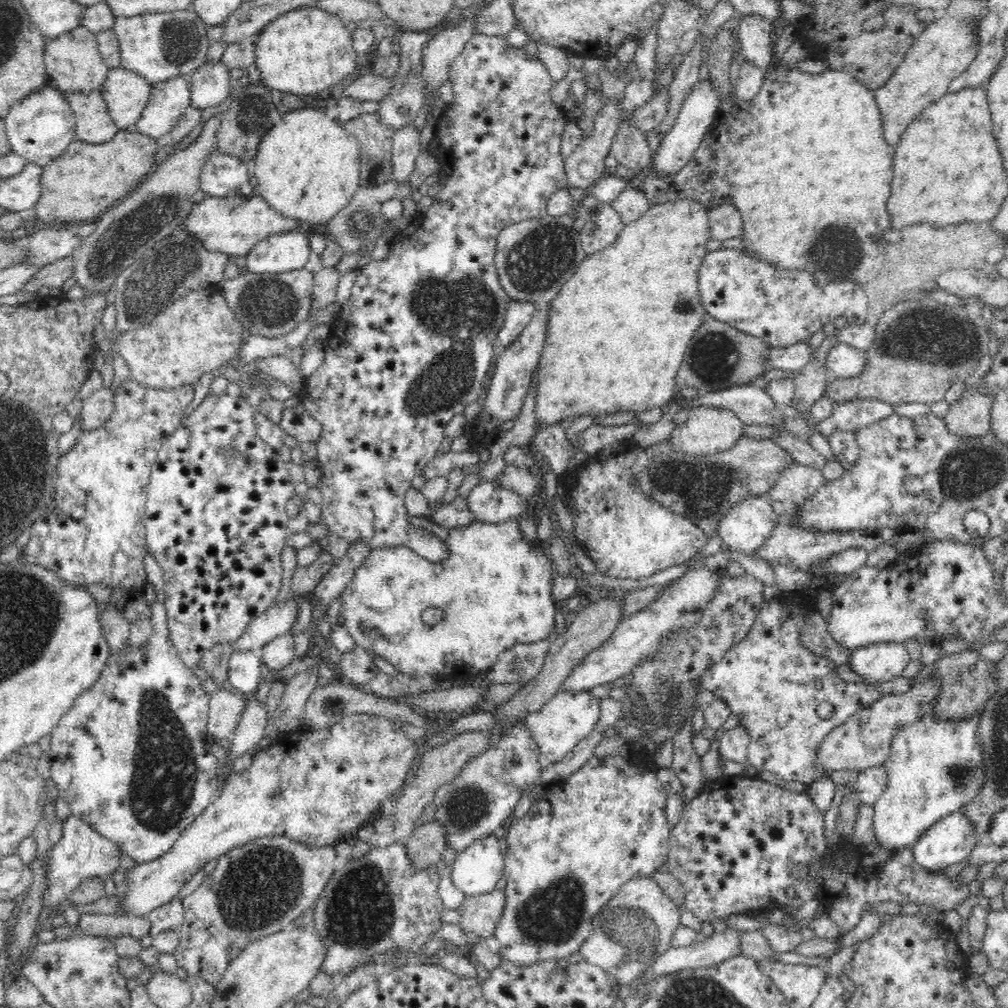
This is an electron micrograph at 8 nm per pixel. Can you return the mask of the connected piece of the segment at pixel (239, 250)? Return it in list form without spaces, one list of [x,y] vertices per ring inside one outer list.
[[[228,195],[220,198],[207,196],[202,202],[195,204],[182,226],[190,235],[198,237],[208,251],[222,252],[234,259],[246,256],[255,244],[266,240],[270,235],[294,231],[294,228],[300,226],[300,221],[276,212],[260,195]]]

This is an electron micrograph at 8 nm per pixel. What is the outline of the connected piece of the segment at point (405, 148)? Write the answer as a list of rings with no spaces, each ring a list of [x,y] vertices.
[[[410,124],[395,132],[392,147],[392,178],[400,183],[411,184],[414,163],[419,155],[419,130]]]

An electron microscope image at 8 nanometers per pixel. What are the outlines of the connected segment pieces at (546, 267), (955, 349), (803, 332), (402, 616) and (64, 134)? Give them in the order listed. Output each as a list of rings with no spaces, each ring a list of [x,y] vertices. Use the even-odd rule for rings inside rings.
[[[546,215],[503,228],[497,238],[495,265],[500,284],[512,300],[551,302],[587,256],[575,227],[575,216]]]
[[[932,297],[908,298],[883,312],[875,326],[874,343],[867,350],[866,368],[860,376],[847,379],[832,378],[825,390],[833,403],[852,399],[878,399],[892,405],[920,402],[931,405],[944,400],[948,389],[972,375],[974,366],[979,364],[978,342],[974,336],[972,319],[962,306],[944,305]]]
[[[720,247],[718,250],[708,251],[699,268],[698,286],[708,317],[714,317],[737,328],[740,332],[756,336],[769,348],[808,342],[817,330],[823,330],[826,323],[833,322],[838,316],[844,316],[850,323],[862,324],[866,322],[868,312],[866,292],[860,283],[838,278],[818,285],[814,274],[808,271],[774,268],[774,265],[766,263],[766,260],[758,259],[743,249]]]
[[[408,516],[407,518],[412,527],[418,527],[429,531],[436,537],[444,540],[447,544],[448,553],[447,560],[439,562],[430,562],[422,556],[414,553],[412,550],[406,547],[394,547],[394,548],[376,548],[370,552],[364,563],[356,570],[352,583],[348,585],[344,592],[342,592],[342,609],[340,616],[344,618],[343,625],[350,631],[350,635],[356,641],[356,646],[364,647],[368,653],[375,653],[381,656],[384,660],[387,660],[396,668],[398,672],[402,672],[407,676],[433,676],[437,680],[453,680],[453,681],[469,681],[472,678],[480,674],[486,674],[494,666],[494,662],[501,652],[504,652],[507,648],[514,646],[515,644],[531,642],[538,642],[548,638],[548,634],[555,628],[554,620],[557,613],[557,605],[552,599],[552,560],[549,555],[545,553],[545,550],[541,548],[537,539],[525,540],[520,527],[518,525],[518,518],[508,519],[501,523],[488,523],[474,521],[471,525],[464,525],[459,527],[443,527],[440,524],[436,524],[430,518],[419,516]],[[426,608],[440,608],[444,612],[444,617],[438,624],[426,624],[422,622],[422,612]]]
[[[44,86],[38,92],[22,98],[10,107],[4,120],[11,150],[23,156],[28,163],[45,167],[51,160],[62,156],[75,139],[75,117],[72,107],[66,101],[65,92]]]

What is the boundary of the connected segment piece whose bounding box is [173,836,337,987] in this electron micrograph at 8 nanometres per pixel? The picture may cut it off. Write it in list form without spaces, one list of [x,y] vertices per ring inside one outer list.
[[[287,836],[251,840],[223,854],[197,889],[183,898],[185,913],[177,930],[179,946],[173,952],[177,965],[192,976],[202,977],[213,987],[218,986],[230,962],[241,954],[249,942],[290,927],[308,908],[315,906],[335,873],[336,856],[333,846],[314,847]]]

